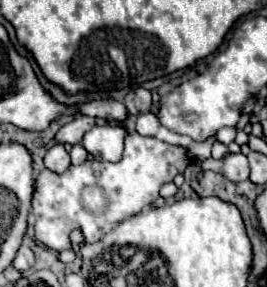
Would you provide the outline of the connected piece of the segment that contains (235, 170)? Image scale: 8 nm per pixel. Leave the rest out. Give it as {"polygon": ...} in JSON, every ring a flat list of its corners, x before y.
{"polygon":[[228,153,224,159,224,175,230,181,246,181,250,175,250,165,246,155,242,153]]}

